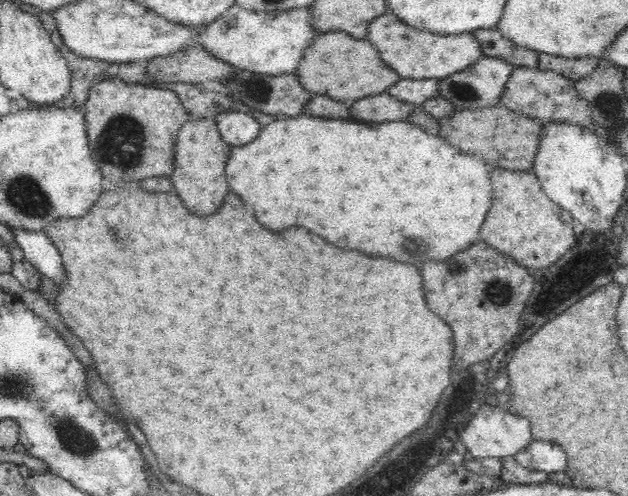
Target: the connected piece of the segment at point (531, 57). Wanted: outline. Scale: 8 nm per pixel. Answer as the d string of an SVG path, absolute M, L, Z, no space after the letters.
M498 28L474 30L476 42L484 57L502 59L514 67L539 68L539 53L502 38Z

